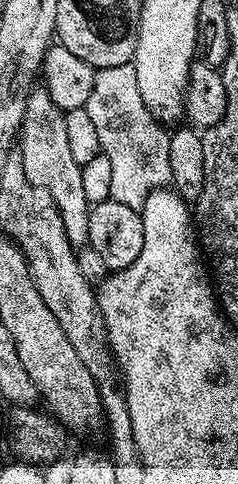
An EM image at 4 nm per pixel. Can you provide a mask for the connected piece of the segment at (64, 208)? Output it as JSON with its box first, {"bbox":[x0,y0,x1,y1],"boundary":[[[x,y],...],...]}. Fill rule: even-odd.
{"bbox":[19,87,91,246],"boundary":[[[34,87],[25,103],[25,113],[19,133],[19,155],[27,178],[37,188],[47,193],[55,210],[59,210],[59,218],[63,218],[63,230],[70,244],[85,246],[89,243],[87,218],[91,205],[87,202],[87,194],[83,194],[81,164],[75,162],[71,154],[64,120],[65,113],[51,102],[44,87]]]}

